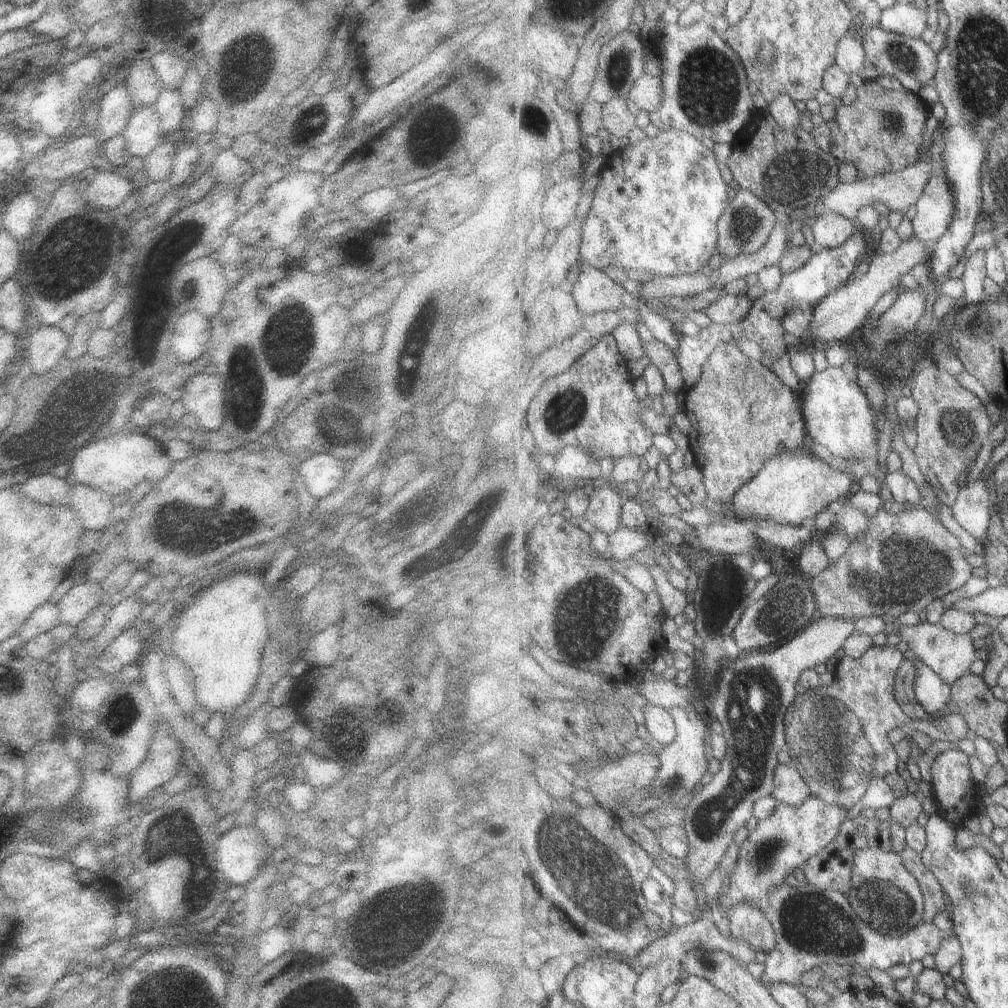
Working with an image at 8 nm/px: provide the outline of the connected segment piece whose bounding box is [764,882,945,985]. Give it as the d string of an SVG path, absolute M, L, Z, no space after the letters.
M801 882L795 887L783 884L772 889L770 892L771 908L766 912L766 915L771 924L774 924L778 943L774 950L767 954L764 964L765 976L773 976L775 982L779 984L796 985L802 982L802 976L808 970L825 963L831 966L837 964L843 966L845 964L859 965L868 971L870 969L885 971L898 964L907 965L915 960L923 960L929 954L935 956L939 952L939 948L942 947L945 935L935 924L922 922L902 935L878 933L857 914L850 901L848 894L822 889L811 883Z

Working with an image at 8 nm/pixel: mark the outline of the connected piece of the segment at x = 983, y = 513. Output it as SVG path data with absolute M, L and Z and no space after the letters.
M978 478L960 488L956 503L951 508L956 524L961 524L969 535L984 539L991 522L991 507L987 482Z

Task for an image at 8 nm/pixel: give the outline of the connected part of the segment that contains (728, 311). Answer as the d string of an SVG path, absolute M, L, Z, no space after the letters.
M722 293L715 302L704 308L703 312L712 323L731 324L747 317L753 303L754 301L744 294L727 295Z

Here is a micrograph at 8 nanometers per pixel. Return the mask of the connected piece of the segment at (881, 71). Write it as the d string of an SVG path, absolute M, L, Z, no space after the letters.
M868 24L863 25L859 35L865 50L865 66L858 73L863 81L875 80L877 77L887 75L898 79L903 88L909 92L918 94L925 84L930 85L939 71L935 50L929 44L925 44L921 38L907 37L897 32L889 32L878 25Z

